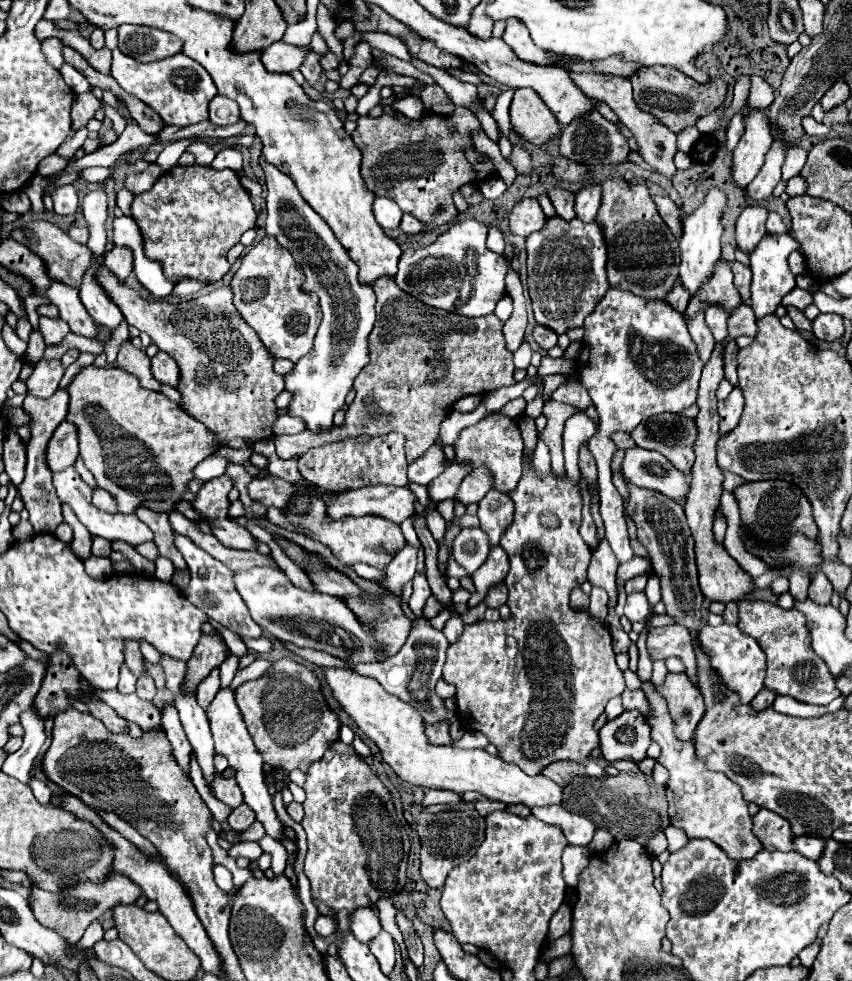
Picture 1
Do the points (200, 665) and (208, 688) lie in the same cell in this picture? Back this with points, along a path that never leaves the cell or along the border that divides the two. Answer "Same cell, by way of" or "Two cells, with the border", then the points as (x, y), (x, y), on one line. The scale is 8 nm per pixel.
Two cells, with the border (195, 692), (197, 690), (198, 684), (214, 668), (219, 668)

